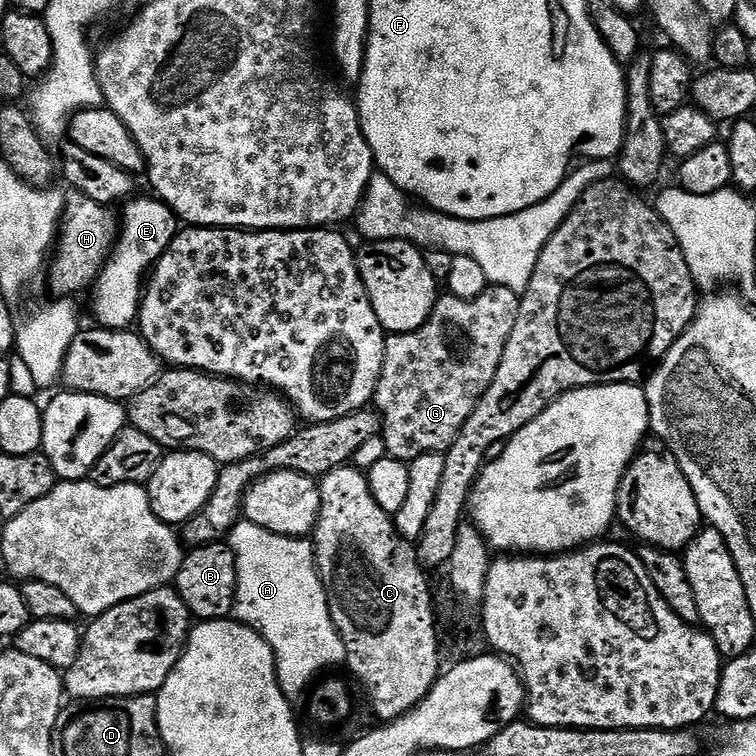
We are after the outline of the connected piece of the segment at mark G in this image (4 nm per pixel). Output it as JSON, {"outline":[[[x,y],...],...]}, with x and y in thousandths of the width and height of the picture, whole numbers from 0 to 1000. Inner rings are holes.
{"outline":[[[648,378],[636,392],[626,397],[612,397],[597,389],[587,389],[578,396],[569,421],[553,437],[519,442],[509,448],[508,478],[505,479],[505,489],[503,491],[503,504],[497,508],[495,540],[503,552],[505,575],[511,585],[513,603],[517,604],[517,607],[544,611],[544,608],[553,606],[558,601],[569,601],[570,598],[586,601],[591,598],[595,589],[606,579],[606,574],[611,569],[611,563],[622,553],[622,548],[627,548],[632,532],[640,525],[646,512],[653,505],[653,495],[659,495],[659,484],[664,479],[664,468],[669,463],[669,452],[675,452],[675,442],[680,437],[680,426],[685,421],[687,409],[688,392],[684,386],[673,381]]]}

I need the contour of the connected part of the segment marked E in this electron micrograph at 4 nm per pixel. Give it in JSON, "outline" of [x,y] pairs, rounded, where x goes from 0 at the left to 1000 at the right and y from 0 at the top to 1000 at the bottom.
{"outline":[[[200,263],[185,267],[175,265],[163,271],[161,284],[156,291],[159,316],[149,329],[148,339],[139,345],[132,368],[124,377],[127,393],[122,397],[122,407],[127,411],[126,427],[134,434],[169,437],[181,427],[185,398],[193,385],[193,366],[235,310],[233,282],[216,265]]]}

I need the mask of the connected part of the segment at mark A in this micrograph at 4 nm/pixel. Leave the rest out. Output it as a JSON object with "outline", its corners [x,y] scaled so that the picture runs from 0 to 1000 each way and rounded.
{"outline":[[[319,687],[302,705],[299,718],[312,734],[311,819],[337,831],[357,854],[377,921],[401,922],[427,884],[454,880],[458,873],[455,851],[439,821],[434,787],[418,753],[414,716],[362,706]]]}

